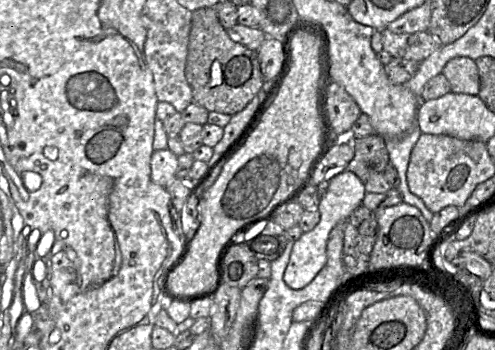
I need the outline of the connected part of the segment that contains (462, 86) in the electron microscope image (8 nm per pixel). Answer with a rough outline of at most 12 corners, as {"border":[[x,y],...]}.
{"border":[[452,58],[442,74],[450,92],[478,95],[473,59]]}

